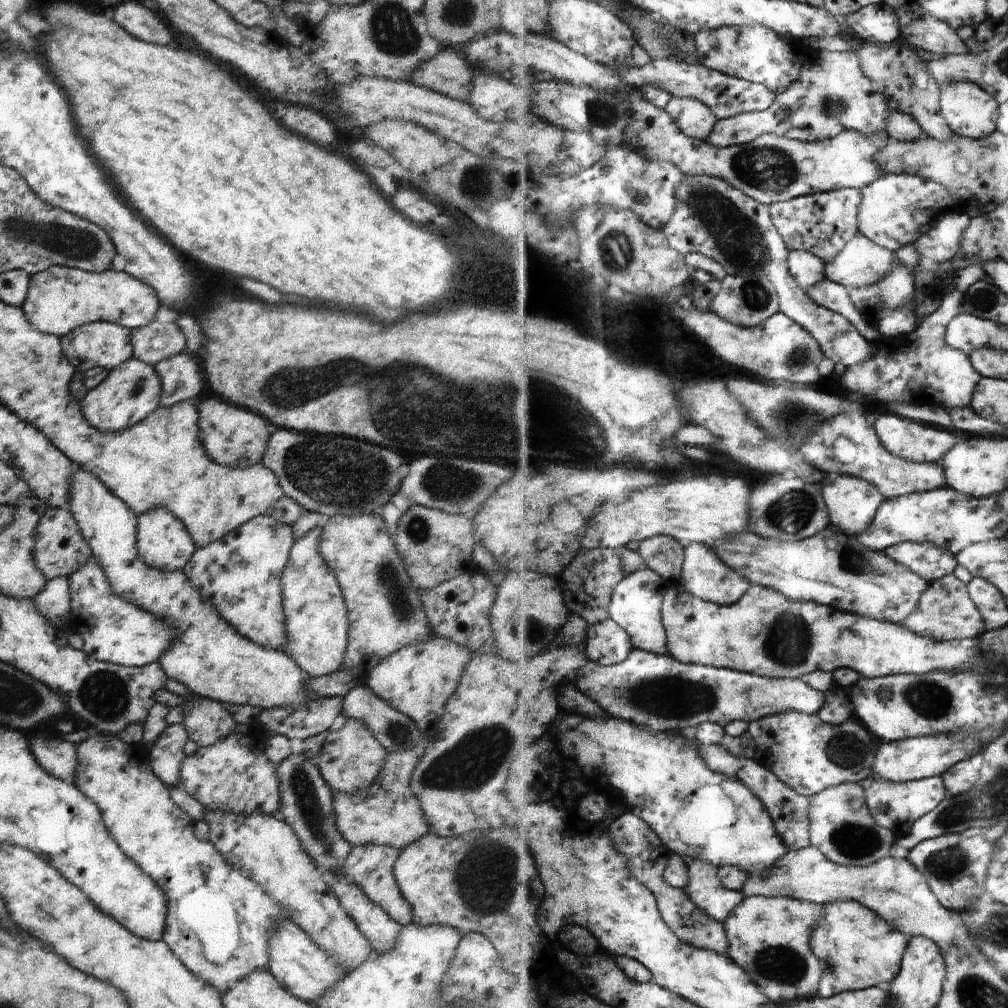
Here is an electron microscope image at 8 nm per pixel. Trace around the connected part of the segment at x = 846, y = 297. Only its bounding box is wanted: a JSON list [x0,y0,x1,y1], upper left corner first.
[810,280,880,342]

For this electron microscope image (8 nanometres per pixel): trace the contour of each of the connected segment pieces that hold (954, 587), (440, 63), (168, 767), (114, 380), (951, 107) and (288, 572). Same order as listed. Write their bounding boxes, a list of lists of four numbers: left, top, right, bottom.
[[903,574,989,640],[411,48,473,102],[150,723,189,787],[79,356,162,432],[944,84,1000,140],[281,526,349,677]]

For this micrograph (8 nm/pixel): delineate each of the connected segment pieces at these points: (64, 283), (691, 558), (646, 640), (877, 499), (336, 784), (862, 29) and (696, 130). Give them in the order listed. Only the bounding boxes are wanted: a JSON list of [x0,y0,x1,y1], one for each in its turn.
[[21,265,160,338],[682,543,752,605],[611,567,670,655],[823,475,888,536],[310,719,388,795],[848,4,902,44],[666,97,720,141]]

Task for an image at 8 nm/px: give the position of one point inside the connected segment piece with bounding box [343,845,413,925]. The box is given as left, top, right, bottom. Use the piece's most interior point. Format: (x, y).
(370, 867)

